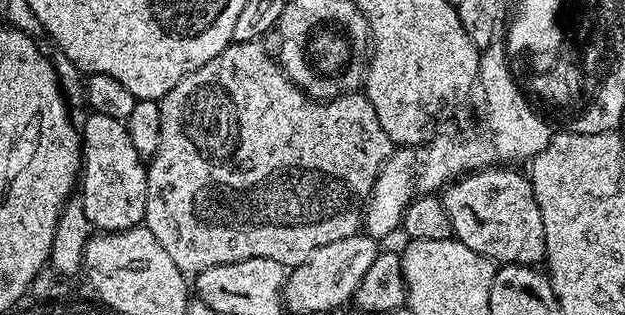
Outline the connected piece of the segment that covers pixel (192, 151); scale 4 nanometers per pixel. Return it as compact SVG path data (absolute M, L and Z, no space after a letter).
M259 41L252 43L231 42L218 57L206 61L198 69L186 73L174 89L170 89L159 100L162 109L162 133L158 141L158 149L147 160L148 169L148 200L146 201L146 213L143 226L148 227L154 237L158 239L163 249L170 253L171 260L183 273L199 273L205 267L215 263L233 263L239 259L250 257L266 257L270 261L278 261L285 269L291 269L314 249L322 249L322 245L330 245L330 241L342 241L342 237L350 237L357 234L362 227L361 207L379 173L381 165L385 163L390 154L390 142L379 123L378 114L374 111L374 105L364 93L357 93L353 98L340 99L340 102L332 103L328 107L317 107L305 102L300 95L282 95L282 93L297 93L293 87L288 86L284 76L276 70L273 63L268 60L261 61L267 47L263 47Z

